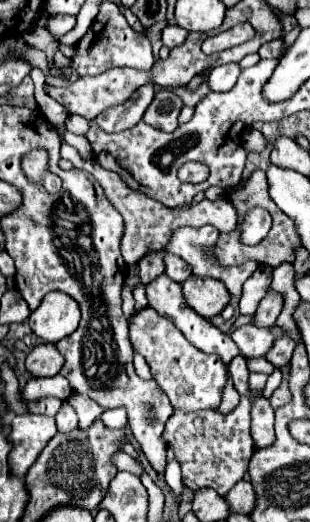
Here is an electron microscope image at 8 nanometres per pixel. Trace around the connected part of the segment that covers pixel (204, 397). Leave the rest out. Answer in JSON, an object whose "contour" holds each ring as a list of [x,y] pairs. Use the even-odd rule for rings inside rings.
{"contour":[[[146,307],[136,313],[130,323],[130,341],[132,347],[142,353],[150,365],[154,381],[168,395],[170,403],[178,411],[200,411],[200,409],[216,409],[222,399],[224,385],[228,381],[228,369],[218,355],[208,355],[198,351],[186,337],[168,323],[168,319],[160,317],[154,309]]]}

